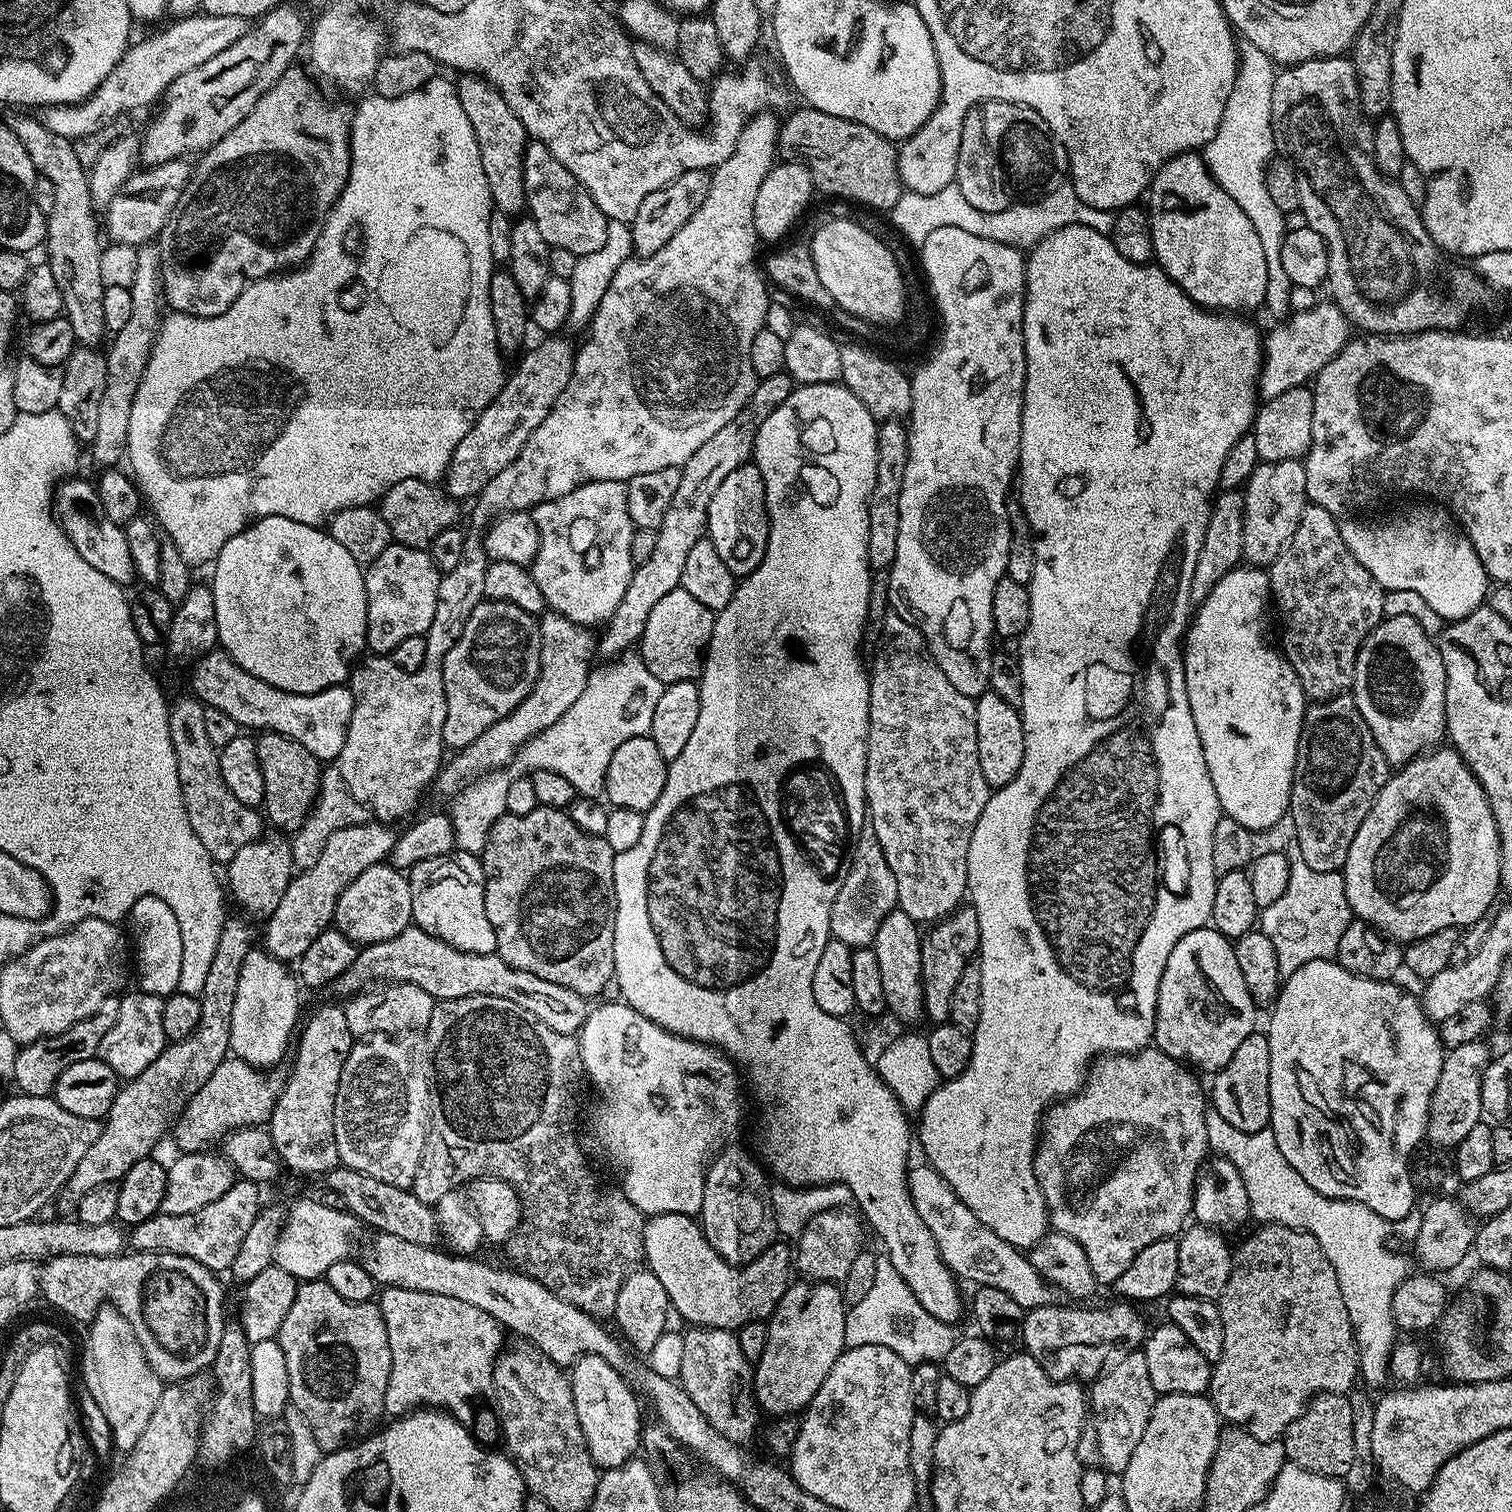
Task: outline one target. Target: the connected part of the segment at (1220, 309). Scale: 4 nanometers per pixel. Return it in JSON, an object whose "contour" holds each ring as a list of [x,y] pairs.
{"contour":[[[1184,152],[1167,160],[1152,179],[1146,193],[1146,211],[1152,227],[1155,263],[1195,304],[1220,314],[1248,314],[1268,292],[1268,252],[1260,237],[1257,221],[1246,218],[1246,210],[1218,186],[1203,155]]]}

